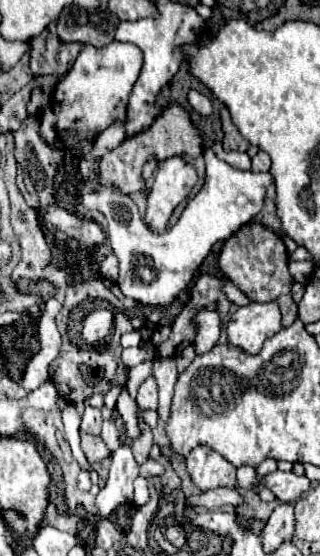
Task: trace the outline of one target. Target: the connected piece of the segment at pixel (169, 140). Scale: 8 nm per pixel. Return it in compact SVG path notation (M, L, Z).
M171 105L155 119L155 123L147 131L125 139L117 149L113 149L111 153L107 153L103 157L103 161L101 161L101 181L117 185L119 189L123 189L123 193L141 191L145 187L143 165L147 163L147 159L151 155L155 155L161 161L161 159L167 159L167 157L173 157L173 155L183 155L183 153L189 153L189 155L201 155L203 153L201 133L191 123L191 117L185 109L181 109L179 105Z

